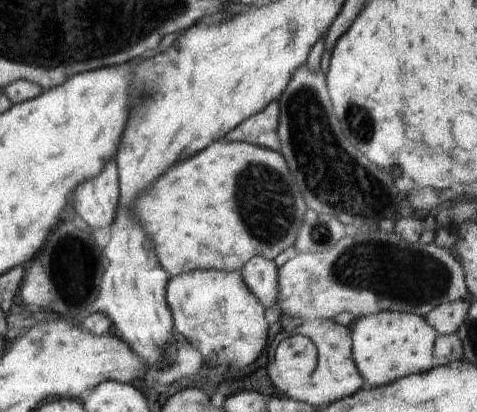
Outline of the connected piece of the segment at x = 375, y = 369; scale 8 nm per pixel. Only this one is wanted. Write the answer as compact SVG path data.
M384 310L355 319L350 328L352 359L372 387L382 387L392 383L392 379L426 373L435 367L433 345L437 333L421 315Z

